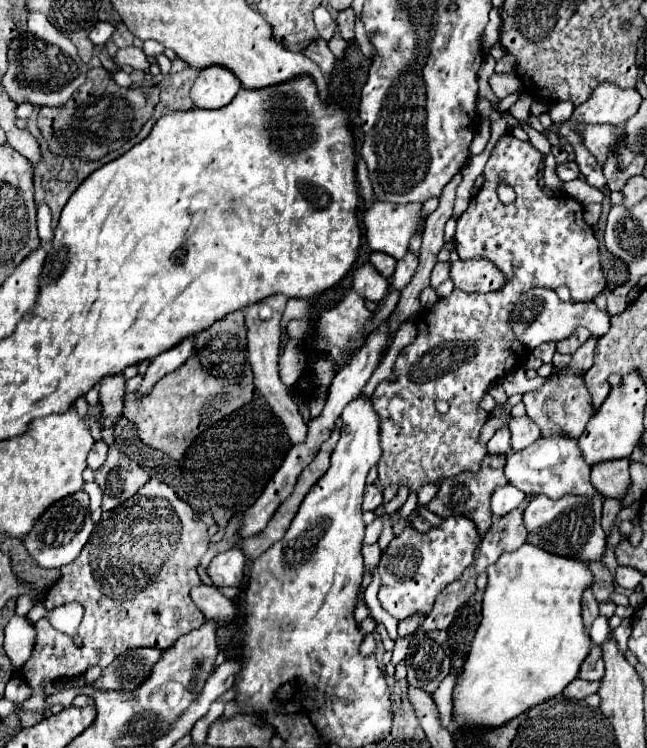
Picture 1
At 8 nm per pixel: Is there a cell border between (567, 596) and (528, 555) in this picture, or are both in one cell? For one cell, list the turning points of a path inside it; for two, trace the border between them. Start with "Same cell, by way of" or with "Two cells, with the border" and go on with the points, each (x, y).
Same cell, by way of (532, 580)

